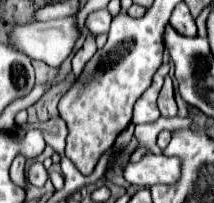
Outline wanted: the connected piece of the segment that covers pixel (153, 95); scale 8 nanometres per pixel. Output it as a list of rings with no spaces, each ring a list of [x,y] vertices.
[[[157,70],[157,74],[153,76],[151,86],[143,92],[141,100],[135,102],[135,112],[133,112],[133,124],[149,124],[155,122],[161,114],[157,108],[157,94],[163,86],[163,78],[169,74],[169,70]]]

